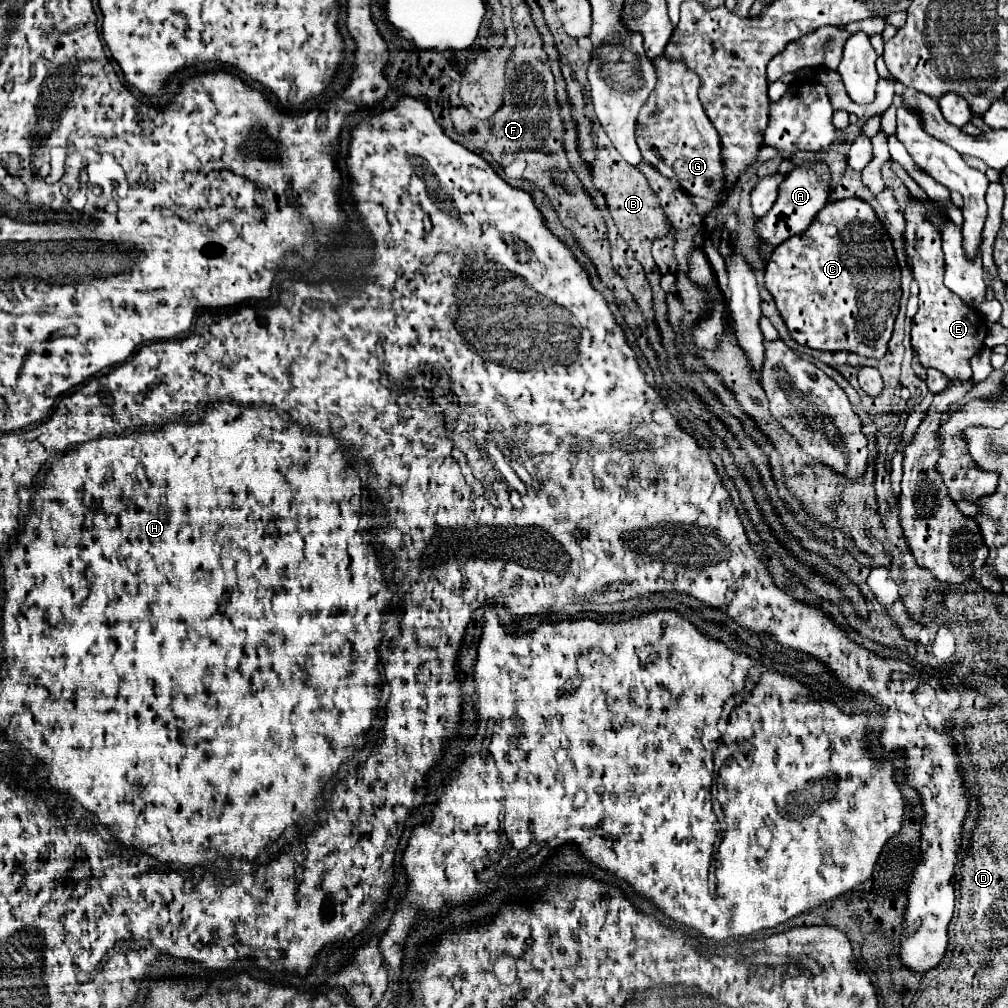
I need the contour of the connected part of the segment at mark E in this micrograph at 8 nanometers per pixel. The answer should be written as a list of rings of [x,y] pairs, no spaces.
[[[910,199],[910,207],[904,213],[908,243],[906,253],[912,255],[912,273],[920,285],[920,309],[912,319],[912,349],[918,353],[918,361],[924,369],[938,369],[948,379],[968,379],[972,377],[970,357],[984,347],[986,325],[980,315],[976,315],[958,295],[954,295],[942,283],[944,277],[944,253],[940,231],[928,221],[922,203]]]

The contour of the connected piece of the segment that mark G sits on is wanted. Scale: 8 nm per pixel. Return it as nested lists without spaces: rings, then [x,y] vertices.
[[[666,55],[658,57],[654,67],[658,83],[636,119],[636,139],[642,157],[664,177],[678,181],[688,193],[722,203],[726,199],[724,167],[720,159],[722,145],[698,99],[700,79],[694,71],[688,71],[684,63],[672,61]]]

